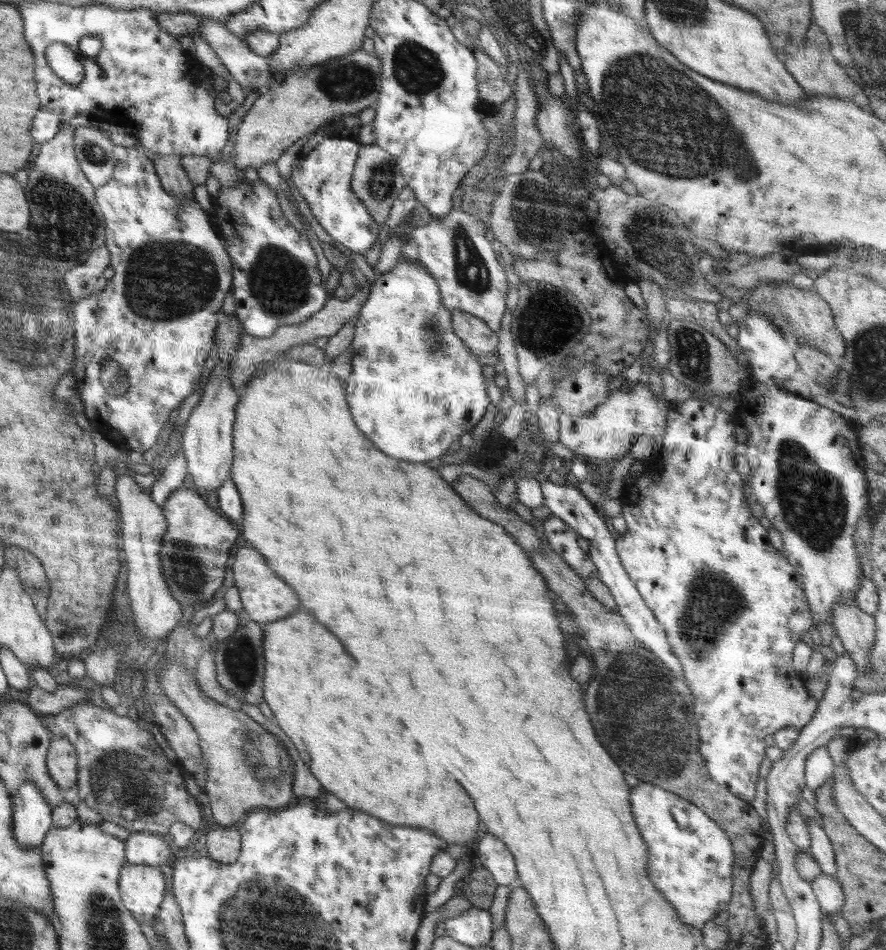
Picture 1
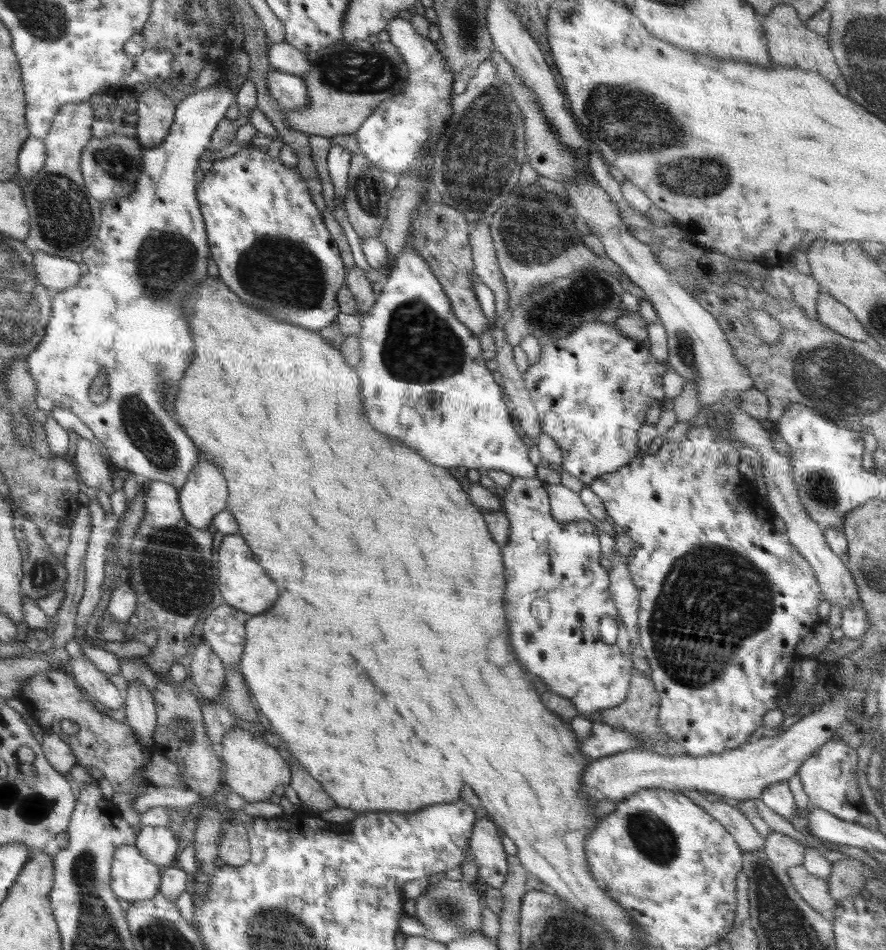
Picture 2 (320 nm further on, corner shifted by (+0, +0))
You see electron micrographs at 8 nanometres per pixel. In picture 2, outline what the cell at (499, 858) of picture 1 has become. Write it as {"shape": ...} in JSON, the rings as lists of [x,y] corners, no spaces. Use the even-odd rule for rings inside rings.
{"shape":[[[488,817],[476,819],[469,848],[478,865],[478,874],[489,887],[500,888],[508,872],[507,854],[502,846],[502,833]]]}

